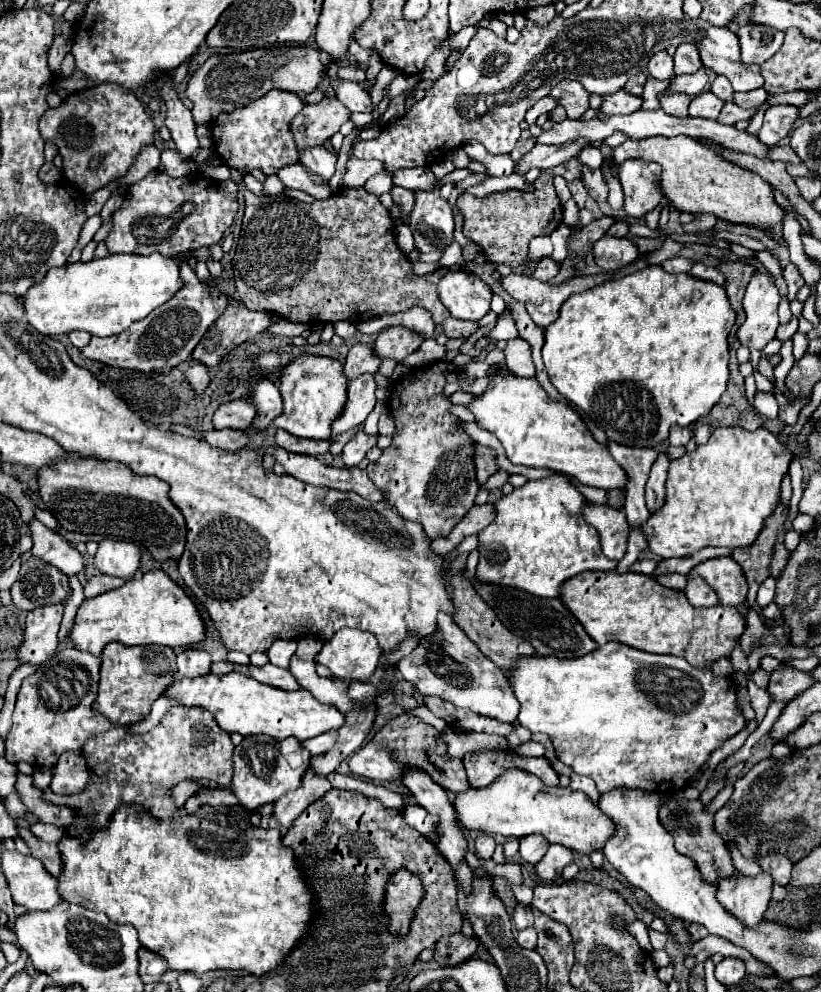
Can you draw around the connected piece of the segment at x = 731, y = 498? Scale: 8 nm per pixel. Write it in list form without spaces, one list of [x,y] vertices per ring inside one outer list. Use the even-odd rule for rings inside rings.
[[[716,428],[708,444],[670,462],[666,504],[642,526],[650,552],[658,558],[686,558],[708,546],[722,546],[730,550],[752,546],[764,528],[764,520],[770,518],[778,506],[780,484],[788,474],[792,458],[794,454],[766,428],[758,428],[756,432],[746,432],[742,428]]]

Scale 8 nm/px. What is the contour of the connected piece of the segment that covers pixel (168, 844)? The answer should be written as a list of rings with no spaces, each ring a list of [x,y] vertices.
[[[130,806],[130,808],[118,808],[118,812],[112,816],[110,824],[104,830],[98,830],[86,846],[80,846],[80,842],[76,838],[60,840],[60,852],[62,852],[64,870],[62,870],[62,876],[58,878],[58,882],[60,882],[58,892],[60,892],[62,900],[72,902],[72,904],[80,904],[80,906],[90,908],[94,912],[102,912],[112,922],[132,924],[138,930],[140,944],[144,948],[160,954],[162,958],[166,958],[170,970],[176,970],[176,972],[202,974],[202,972],[210,972],[210,970],[244,970],[244,972],[254,974],[254,976],[268,974],[268,972],[276,970],[278,966],[282,966],[286,962],[286,956],[308,936],[312,920],[316,916],[314,894],[310,892],[310,886],[306,884],[302,870],[298,868],[296,854],[292,848],[282,844],[280,830],[276,830],[276,828],[264,830],[264,828],[250,826],[246,830],[234,830],[234,828],[222,828],[220,824],[208,822],[208,820],[196,822],[196,816],[154,820],[154,816],[150,816],[150,812],[138,812],[136,814],[136,806]]]

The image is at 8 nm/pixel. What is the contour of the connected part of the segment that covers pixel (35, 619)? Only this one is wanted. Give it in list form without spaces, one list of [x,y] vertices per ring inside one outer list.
[[[50,604],[30,610],[26,616],[24,644],[18,650],[18,660],[22,664],[42,664],[58,648],[58,630],[62,622],[62,604]]]

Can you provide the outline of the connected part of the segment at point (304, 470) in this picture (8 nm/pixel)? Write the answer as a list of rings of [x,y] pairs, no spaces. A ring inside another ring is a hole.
[[[266,446],[260,454],[274,454],[276,462],[280,462],[286,470],[286,474],[296,476],[302,482],[322,486],[322,488],[332,488],[340,492],[350,492],[354,490],[356,494],[364,496],[366,500],[382,500],[382,490],[374,488],[374,482],[368,478],[366,470],[362,468],[332,468],[320,462],[318,458],[312,456],[302,456],[302,454],[292,454],[286,452],[278,446]]]

